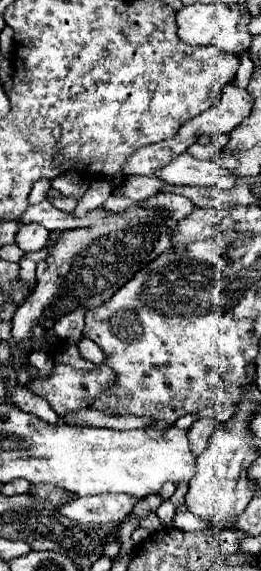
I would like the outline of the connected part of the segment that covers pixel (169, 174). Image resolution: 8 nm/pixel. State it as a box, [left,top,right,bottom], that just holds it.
[157,152,235,190]

